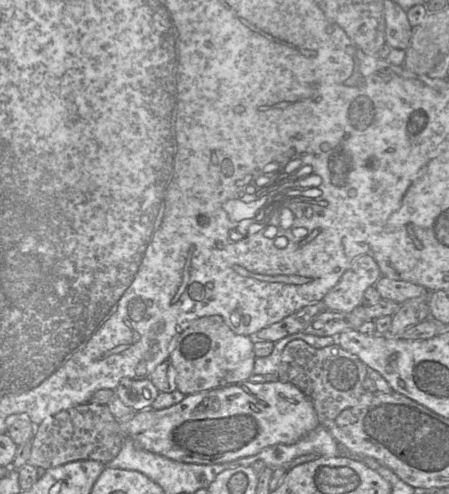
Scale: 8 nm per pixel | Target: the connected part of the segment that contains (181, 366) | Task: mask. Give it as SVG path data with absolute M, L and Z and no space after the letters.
M218 315L195 320L175 340L170 358L176 369L177 389L185 395L247 381L254 374L255 338L238 335Z

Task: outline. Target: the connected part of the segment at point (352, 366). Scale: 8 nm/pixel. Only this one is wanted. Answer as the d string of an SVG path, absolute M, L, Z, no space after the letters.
M300 339L289 342L282 352L277 376L280 381L297 386L312 401L319 424L326 428L343 410L366 407L374 398L363 388L368 367L337 344L318 349Z

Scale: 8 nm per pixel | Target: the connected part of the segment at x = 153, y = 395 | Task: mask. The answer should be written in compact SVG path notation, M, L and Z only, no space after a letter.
M123 378L115 390L116 396L136 412L152 408L160 393L150 378Z

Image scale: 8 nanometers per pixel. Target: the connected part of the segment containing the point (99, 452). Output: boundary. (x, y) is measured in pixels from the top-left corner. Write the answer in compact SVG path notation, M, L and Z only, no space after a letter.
M76 405L35 425L28 463L44 469L77 460L95 460L107 464L118 455L125 441L121 432L121 422L113 416L108 405Z

